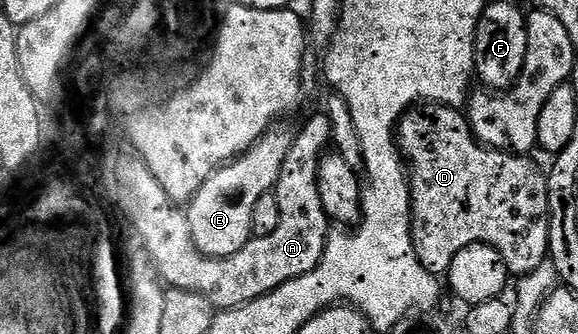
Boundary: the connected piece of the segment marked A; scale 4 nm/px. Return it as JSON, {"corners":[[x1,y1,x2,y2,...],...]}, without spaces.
{"corners":[[325,113,312,116,296,131,288,157,284,157,278,184,272,192,276,205,280,205,280,225,276,225,276,230,268,233,268,237,252,237,244,249,228,257,212,259,201,254,192,241,192,233,186,235,182,223,170,223,170,227,166,227,166,211,162,211,162,223,150,227,150,246,144,251,163,284,175,291,196,293,218,311,230,311,248,301,256,301,256,297,272,293,272,289,280,289,280,285,296,277,304,277,304,273,312,273,320,257,324,257,326,238,332,230,318,188,318,163,327,154,332,137,332,125]]}

